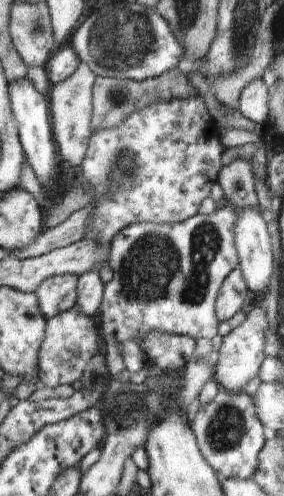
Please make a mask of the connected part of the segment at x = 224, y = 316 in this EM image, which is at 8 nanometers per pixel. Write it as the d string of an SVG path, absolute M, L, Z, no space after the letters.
M238 267L228 274L218 294L215 309L219 323L228 321L236 312L247 309L252 303L249 288Z

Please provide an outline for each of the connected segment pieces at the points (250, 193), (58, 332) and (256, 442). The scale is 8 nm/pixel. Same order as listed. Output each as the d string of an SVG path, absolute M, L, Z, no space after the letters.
M238 158L228 165L224 165L218 173L217 183L220 184L224 198L228 204L242 208L258 208L258 197L253 186L253 168L248 160Z
M76 310L55 314L46 322L46 334L44 342L38 352L38 385L40 387L56 388L60 384L71 384L79 380L90 362L90 358L98 352L98 343L101 329L99 323L94 317L86 314L78 314Z
M218 390L212 402L200 406L196 416L189 422L204 460L221 478L252 479L258 466L258 457L264 446L263 424L256 416L254 402L245 391Z

